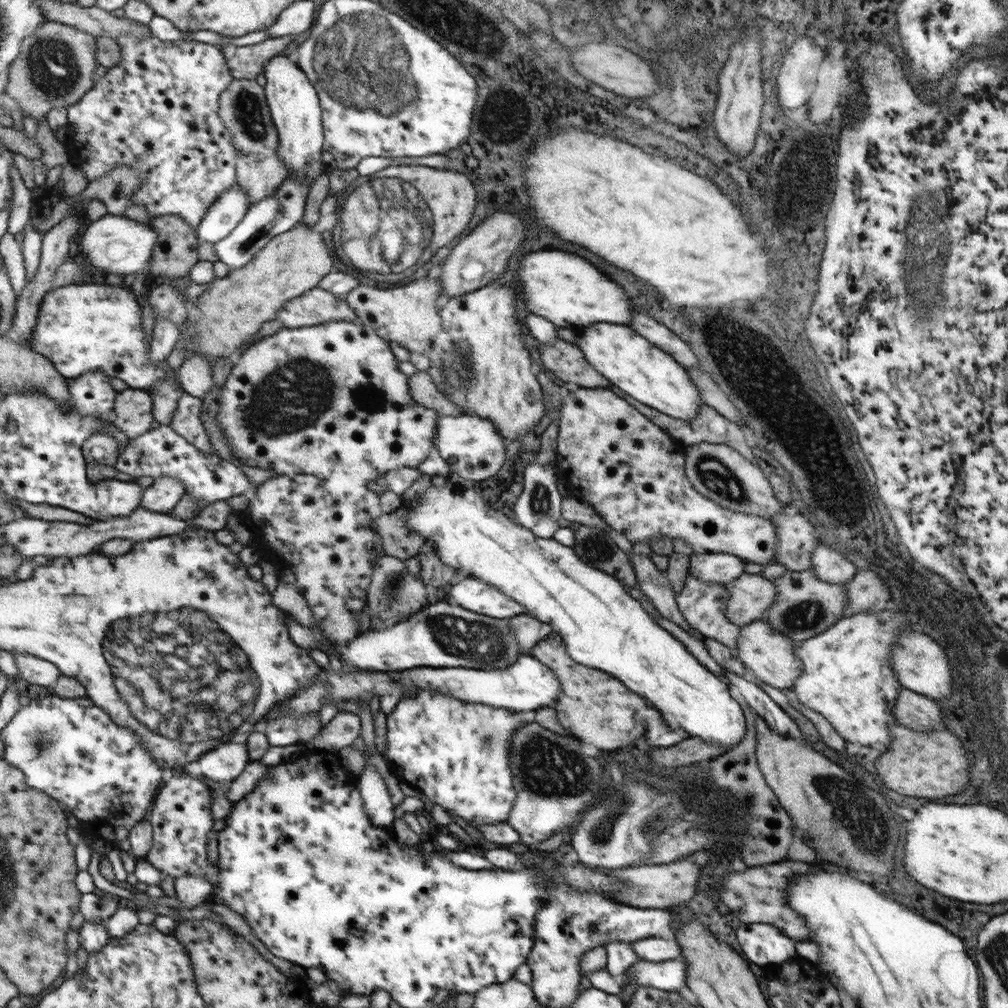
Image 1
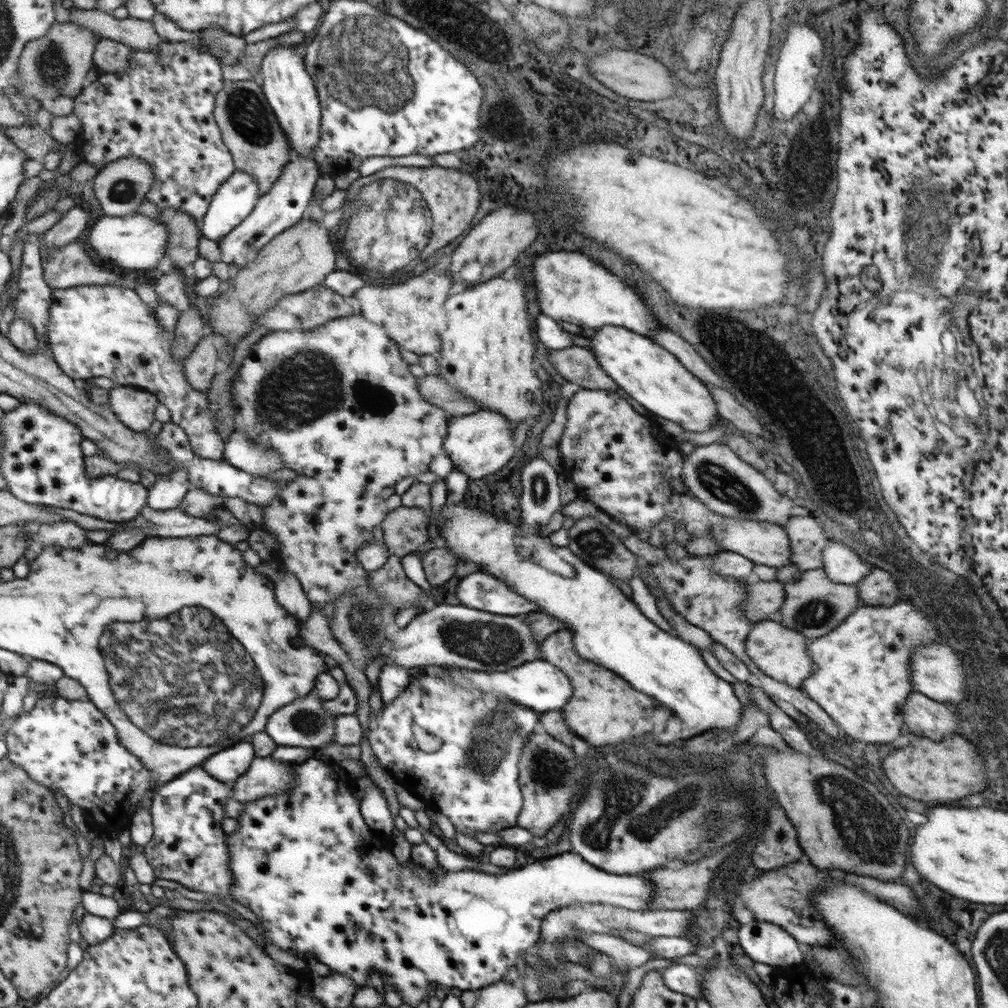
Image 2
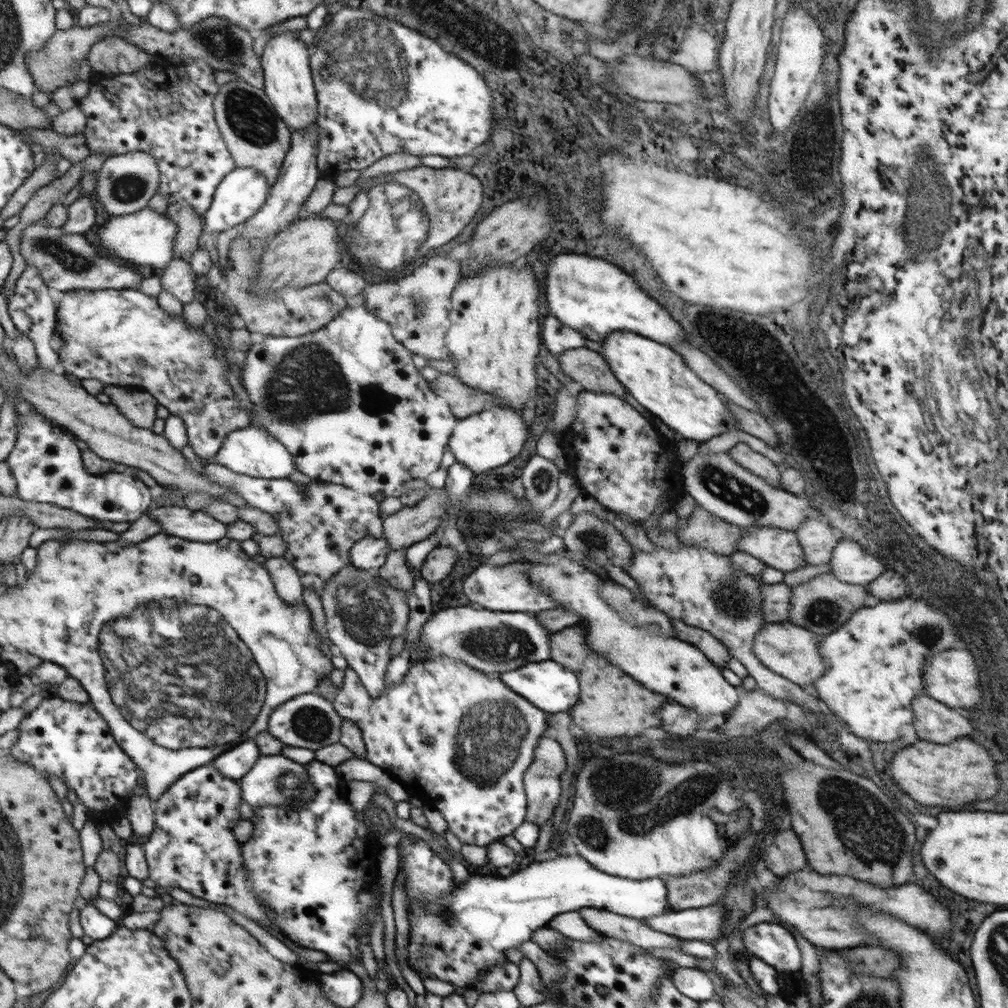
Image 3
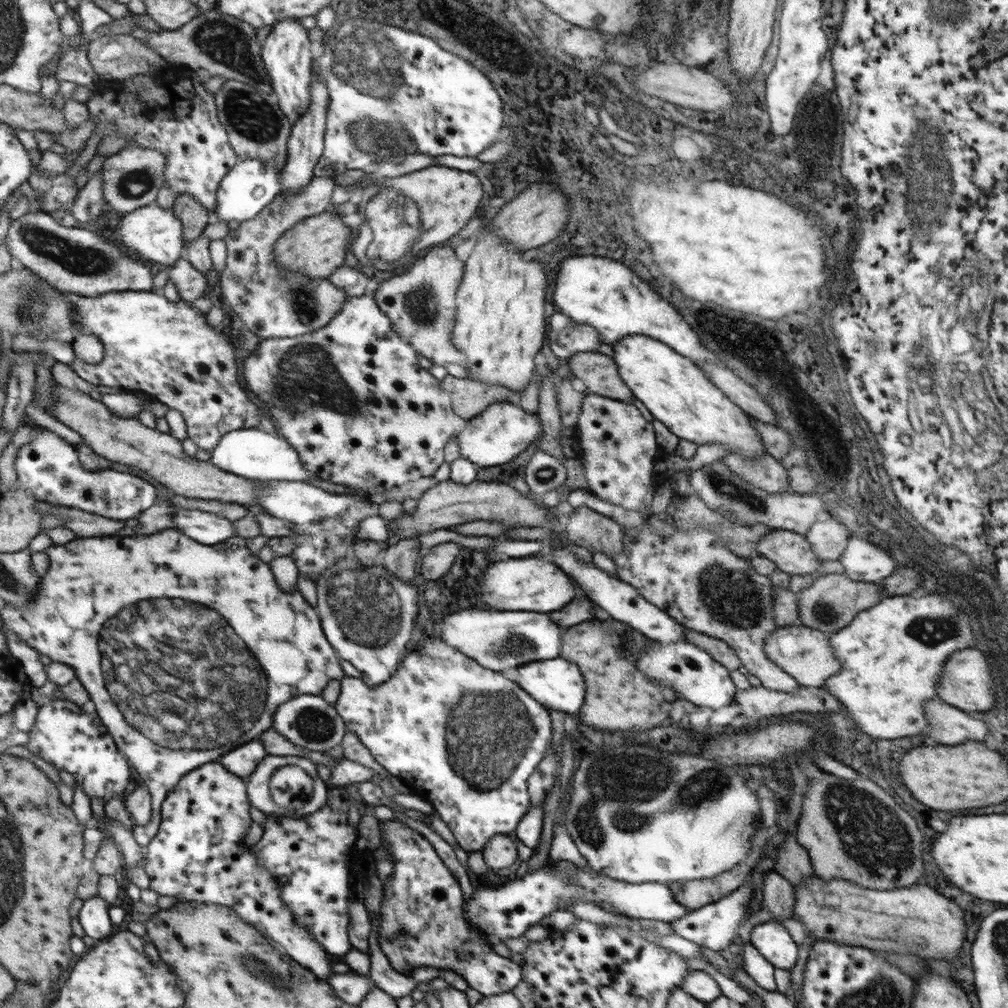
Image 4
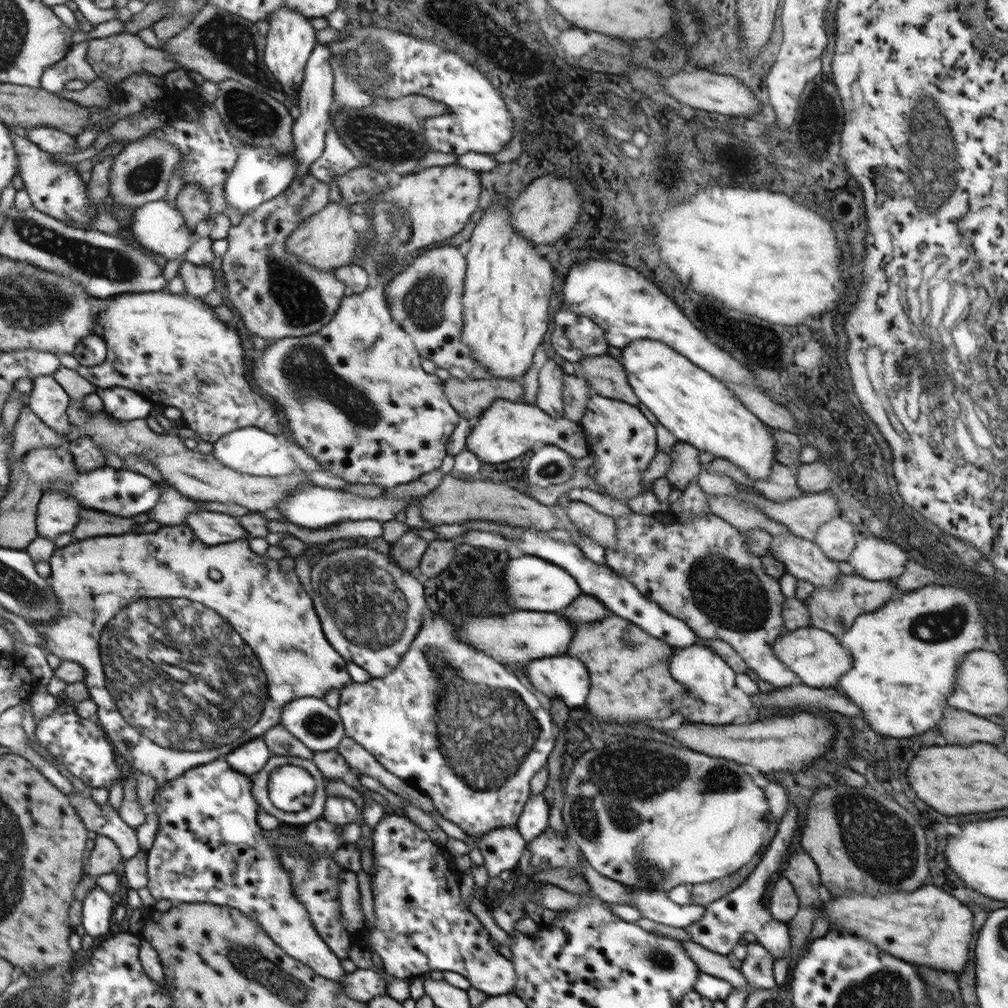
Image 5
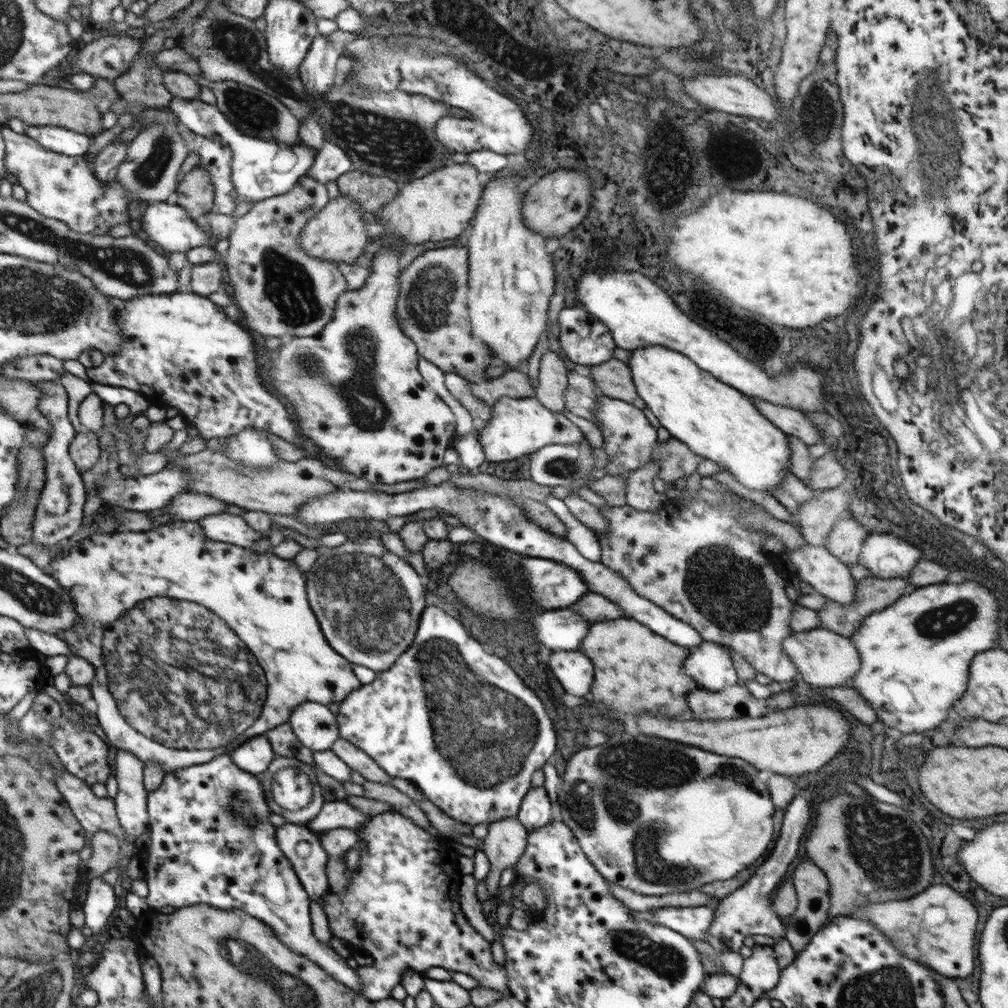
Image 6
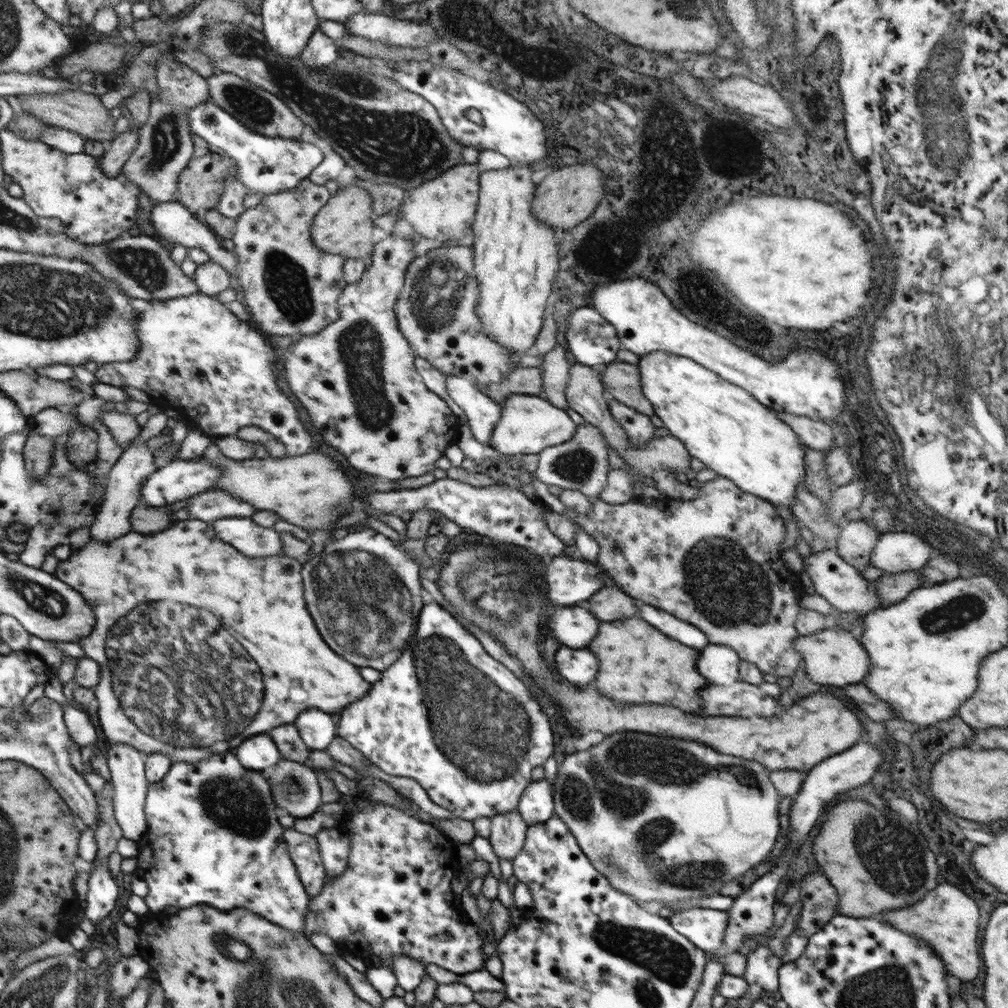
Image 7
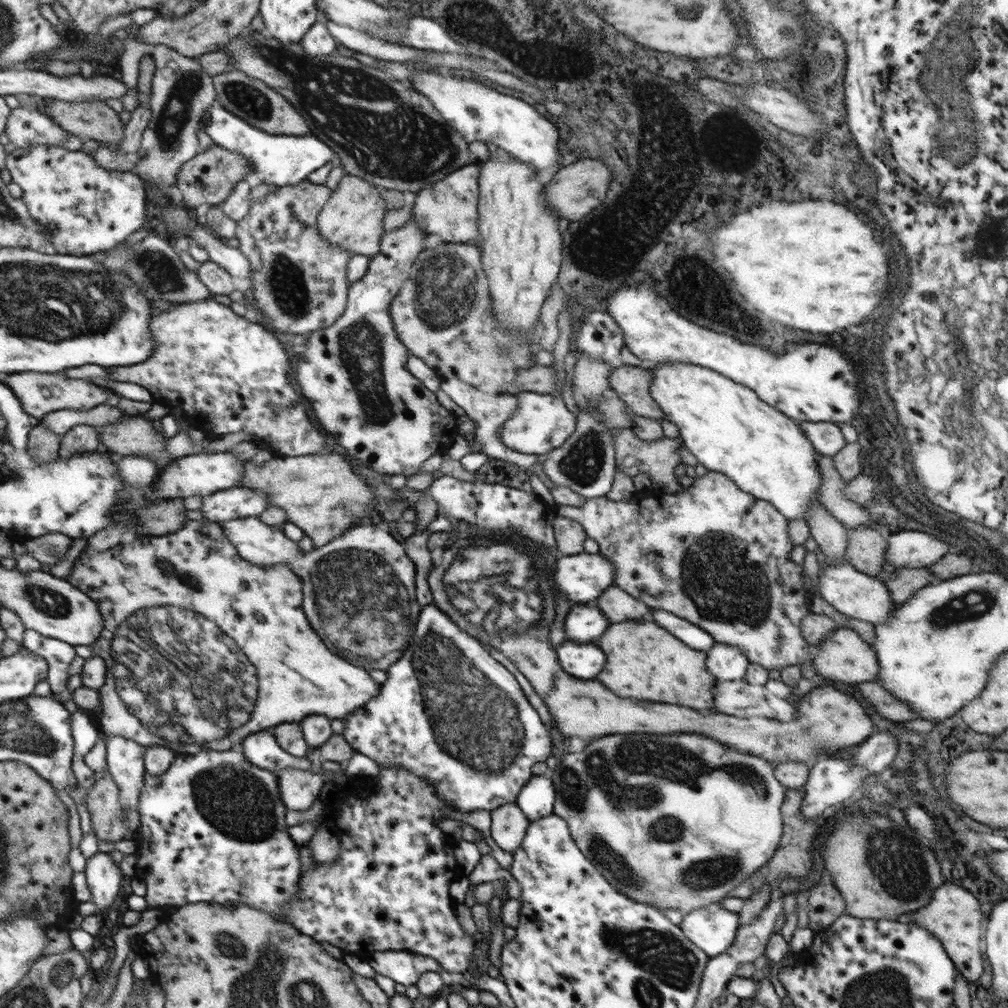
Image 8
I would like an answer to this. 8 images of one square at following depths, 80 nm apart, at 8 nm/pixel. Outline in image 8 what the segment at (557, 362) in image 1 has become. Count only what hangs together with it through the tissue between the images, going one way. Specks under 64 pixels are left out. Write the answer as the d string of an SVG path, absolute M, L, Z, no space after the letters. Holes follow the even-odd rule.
M619 365L608 376L608 383L633 415L661 420L663 412L650 395L652 372L632 365Z

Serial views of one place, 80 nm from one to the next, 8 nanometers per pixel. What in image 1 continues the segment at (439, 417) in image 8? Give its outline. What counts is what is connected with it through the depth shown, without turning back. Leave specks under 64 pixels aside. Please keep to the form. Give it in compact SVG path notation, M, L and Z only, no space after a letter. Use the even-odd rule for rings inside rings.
M360 320L331 321L317 326L305 326L303 328L284 327L276 333L265 336L261 340L252 342L251 345L238 357L234 358L235 365L227 382L221 388L221 405L217 414L219 429L224 434L228 448L233 455L238 455L237 462L273 470L277 475L283 476L317 476L321 480L331 480L331 476L347 473L347 476L355 480L363 480L364 483L375 482L381 479L387 472L395 472L399 468L409 466L415 468L419 462L427 458L427 454L433 448L435 438L435 423L438 414L423 408L423 405L415 403L408 386L408 376L405 376L398 368L396 356L392 352L391 342L378 333L376 328L363 324Z

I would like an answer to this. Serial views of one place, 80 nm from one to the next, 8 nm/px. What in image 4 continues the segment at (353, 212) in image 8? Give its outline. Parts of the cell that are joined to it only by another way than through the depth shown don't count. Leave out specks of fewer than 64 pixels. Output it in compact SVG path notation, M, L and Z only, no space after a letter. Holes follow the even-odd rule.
M331 208L314 217L298 222L287 231L274 246L276 261L280 267L292 271L299 271L310 279L329 279L348 260L347 250L353 241L351 228L345 225L341 214Z

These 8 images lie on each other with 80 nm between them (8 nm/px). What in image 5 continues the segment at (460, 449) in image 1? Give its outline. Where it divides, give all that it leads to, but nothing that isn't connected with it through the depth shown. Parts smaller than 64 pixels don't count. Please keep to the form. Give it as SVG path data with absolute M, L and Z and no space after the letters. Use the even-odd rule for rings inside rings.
M502 398L495 399L489 408L471 422L469 435L465 437L465 448L473 452L481 464L490 465L511 461L511 458L517 458L527 450L533 450L537 442L541 442L541 446L552 445L563 449L563 452L567 452L574 459L588 455L585 436L578 423L565 420L563 416L549 418L533 403Z

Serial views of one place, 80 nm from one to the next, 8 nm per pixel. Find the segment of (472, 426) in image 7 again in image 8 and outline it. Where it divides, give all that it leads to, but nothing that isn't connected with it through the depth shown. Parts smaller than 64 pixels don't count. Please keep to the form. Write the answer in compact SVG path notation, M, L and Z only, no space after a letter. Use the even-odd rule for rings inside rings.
M451 376L451 378L444 378L439 388L443 390L443 392L465 412L465 416L474 423L474 440L479 442L481 452L491 459L498 459L517 465L529 478L532 497L553 510L556 504L550 491L539 481L537 475L531 471L531 467L540 461L540 457L533 454L521 454L509 450L509 448L505 448L505 446L496 439L497 428L503 425L505 420L509 419L509 416L513 413L513 408L518 404L516 396L507 394L506 392L503 395L486 395L479 390L475 390L475 388L469 386L466 382L453 378L453 376Z

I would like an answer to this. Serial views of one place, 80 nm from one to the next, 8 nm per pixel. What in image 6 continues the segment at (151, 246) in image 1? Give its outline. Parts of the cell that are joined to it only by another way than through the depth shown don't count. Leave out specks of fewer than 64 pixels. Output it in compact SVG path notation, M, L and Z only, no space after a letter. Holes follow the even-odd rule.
M175 200L158 203L150 203L143 214L143 231L147 235L147 241L155 246L160 246L168 252L187 253L192 248L208 244L214 246L215 236L211 232L205 232L194 218L188 214L186 208L179 206Z

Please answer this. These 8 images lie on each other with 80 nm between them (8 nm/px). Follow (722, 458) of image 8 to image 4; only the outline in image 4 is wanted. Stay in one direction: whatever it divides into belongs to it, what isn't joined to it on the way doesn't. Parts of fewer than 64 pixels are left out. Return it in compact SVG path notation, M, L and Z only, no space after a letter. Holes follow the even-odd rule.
M643 335L621 336L611 347L611 358L618 365L619 376L630 388L633 397L645 406L654 420L665 425L678 439L693 442L696 446L725 445L730 452L737 452L743 458L758 458L766 454L750 417L737 408L718 385L713 385L694 361L662 341Z

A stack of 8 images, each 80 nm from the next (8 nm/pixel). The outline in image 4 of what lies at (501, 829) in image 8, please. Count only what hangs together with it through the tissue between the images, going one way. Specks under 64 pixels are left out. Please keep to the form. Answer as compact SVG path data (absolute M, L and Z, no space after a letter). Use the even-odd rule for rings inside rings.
M514 831L510 833L497 833L480 849L481 856L487 867L493 871L501 868L513 869L518 862L517 842L518 837Z

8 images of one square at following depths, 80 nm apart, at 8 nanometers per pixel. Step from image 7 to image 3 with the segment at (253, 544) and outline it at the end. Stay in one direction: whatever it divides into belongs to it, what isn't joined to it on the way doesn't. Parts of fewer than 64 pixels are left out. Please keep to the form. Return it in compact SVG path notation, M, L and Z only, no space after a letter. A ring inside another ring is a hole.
M153 506L149 512L162 524L162 532L199 542L216 542L227 537L229 524L223 524L205 511L185 506Z

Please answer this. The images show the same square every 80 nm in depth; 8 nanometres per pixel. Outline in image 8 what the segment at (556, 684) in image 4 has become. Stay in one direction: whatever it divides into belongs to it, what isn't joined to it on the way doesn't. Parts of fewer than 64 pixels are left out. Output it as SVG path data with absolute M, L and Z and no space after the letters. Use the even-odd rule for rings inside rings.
M564 640L556 651L559 654L559 664L563 664L563 670L581 680L595 678L605 662L605 654L595 644Z

